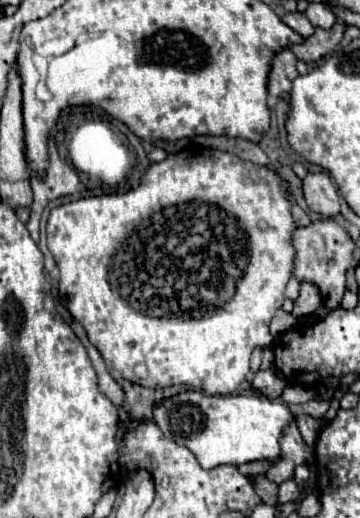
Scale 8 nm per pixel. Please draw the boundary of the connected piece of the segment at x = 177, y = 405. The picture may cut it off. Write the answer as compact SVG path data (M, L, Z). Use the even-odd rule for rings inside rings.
M183 392L163 400L153 410L153 422L167 438L187 446L203 468L219 464L245 464L257 460L277 460L279 440L293 422L293 412L285 402L273 402L259 394L249 396L209 396L203 392Z

